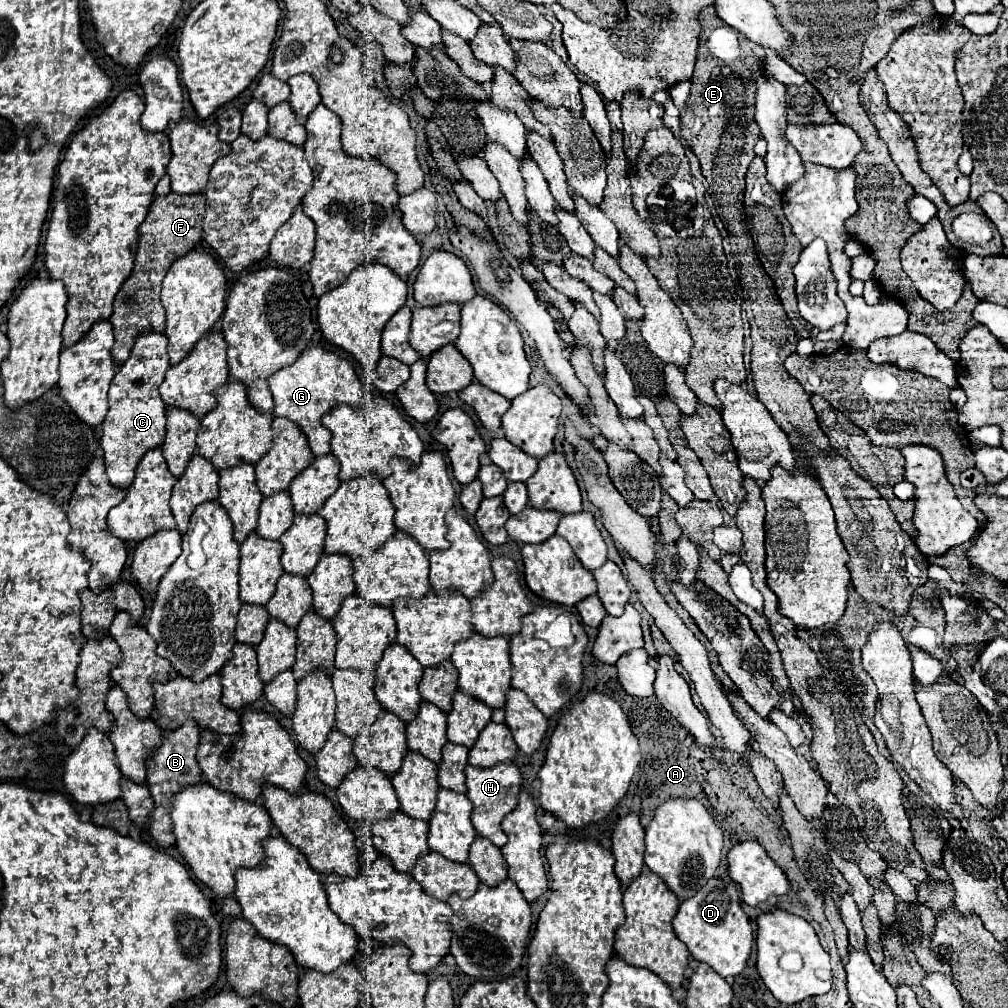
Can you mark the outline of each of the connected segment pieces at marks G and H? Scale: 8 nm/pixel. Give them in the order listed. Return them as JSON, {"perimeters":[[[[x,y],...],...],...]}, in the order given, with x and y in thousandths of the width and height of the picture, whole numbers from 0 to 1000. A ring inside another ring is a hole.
{"perimeters":[[[[306,342],[298,350],[298,356],[294,356],[294,360],[270,370],[266,374],[266,382],[272,392],[272,412],[290,416],[306,434],[306,441],[310,443],[312,451],[327,449],[327,428],[319,422],[317,414],[333,400],[345,400],[349,404],[355,404],[361,392],[359,380],[351,370],[349,360],[317,342]]],[[[492,757],[490,761],[464,759],[460,767],[462,767],[462,791],[470,797],[468,818],[472,826],[486,832],[490,838],[498,840],[502,836],[502,828],[496,820],[496,814],[512,801],[514,785],[518,783],[518,771],[514,761],[508,757]]]]}

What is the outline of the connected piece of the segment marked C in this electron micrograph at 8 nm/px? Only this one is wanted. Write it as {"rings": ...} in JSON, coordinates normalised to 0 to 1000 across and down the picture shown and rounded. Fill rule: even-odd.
{"rings":[[[141,328],[135,334],[135,340],[129,348],[129,354],[119,362],[113,372],[107,388],[109,406],[101,420],[99,443],[103,445],[105,471],[115,483],[129,483],[133,475],[133,465],[141,451],[163,438],[165,430],[165,402],[159,396],[157,384],[163,378],[163,370],[169,364],[167,360],[167,336],[157,328]]]}

